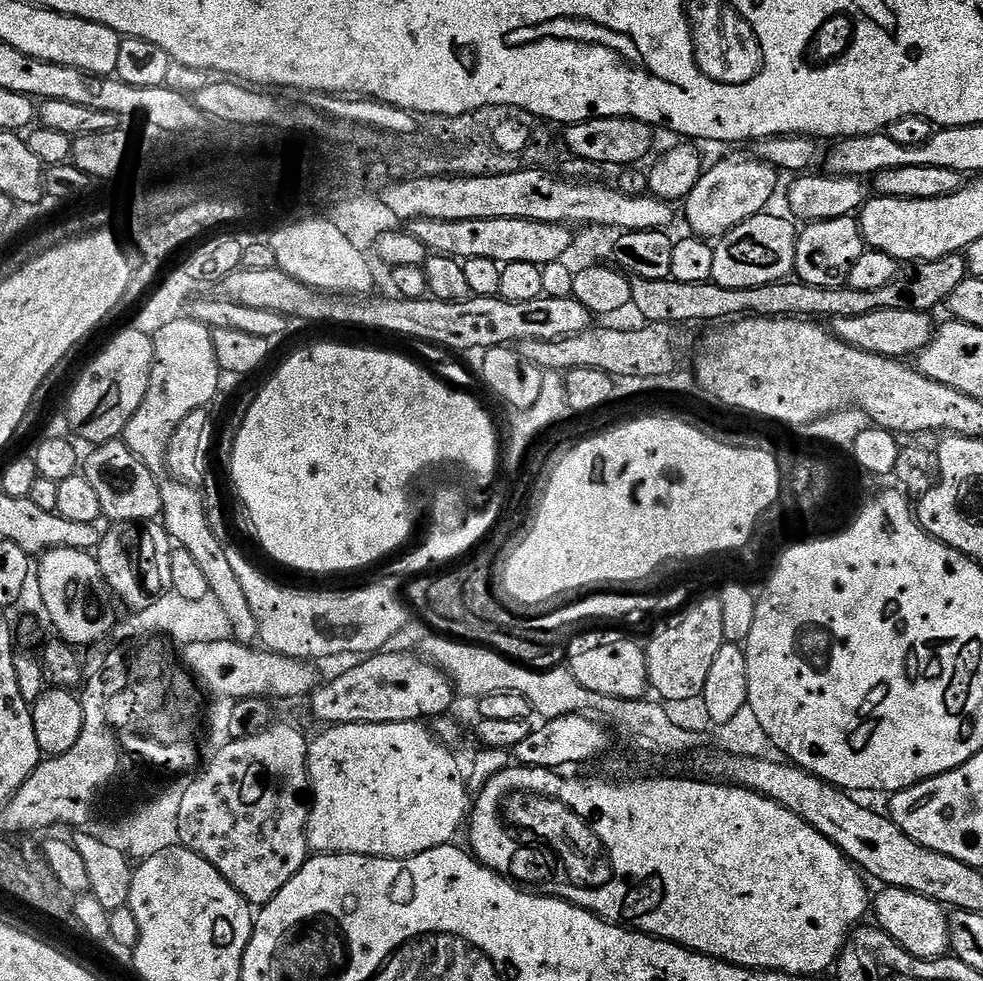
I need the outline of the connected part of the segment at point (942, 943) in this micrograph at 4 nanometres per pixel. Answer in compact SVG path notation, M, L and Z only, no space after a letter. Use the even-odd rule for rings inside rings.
M887 886L879 890L881 892L877 896L875 893L870 908L874 916L876 912L875 923L893 942L902 946L910 955L919 960L938 960L949 951L949 913L945 905L910 890Z

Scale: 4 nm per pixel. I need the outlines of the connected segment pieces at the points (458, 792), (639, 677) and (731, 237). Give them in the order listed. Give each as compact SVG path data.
M407 720L406 722L390 722L389 724L337 724L324 730L317 740L308 745L308 779L310 781L310 811L308 814L308 846L313 853L331 854L345 852L359 856L377 856L387 860L405 860L411 856L422 854L426 850L434 850L443 844L453 843L457 838L456 831L463 829L466 817L470 812L470 796L464 785L464 772L456 761L453 749L440 743L431 731L424 729L423 723Z
M592 632L576 649L572 652L572 657L567 657L566 667L578 678L586 690L594 690L594 694L606 694L610 698L626 698L627 700L641 699L649 691L648 667L644 657L644 648L636 640L631 640L628 636L599 636L598 633Z
M768 215L750 218L715 241L711 283L723 288L757 288L779 284L793 275L797 225L791 219Z

